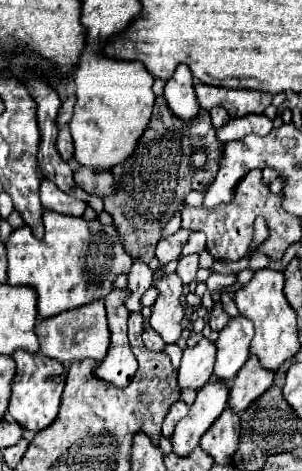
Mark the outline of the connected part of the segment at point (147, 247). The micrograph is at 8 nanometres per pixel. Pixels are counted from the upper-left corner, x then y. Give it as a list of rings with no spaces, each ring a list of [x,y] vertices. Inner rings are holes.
[[[157,101],[153,119],[139,139],[133,157],[111,171],[119,181],[119,193],[105,199],[105,211],[113,217],[121,243],[131,259],[145,259],[145,263],[151,261],[161,229],[183,205],[189,191],[205,191],[213,183],[217,175],[215,163],[219,169],[221,155],[221,141],[215,137],[215,129],[207,115],[197,115],[193,121],[185,123],[175,117],[163,101]],[[195,149],[205,149],[209,155],[209,163],[203,171],[195,171],[189,165],[189,155]]]

